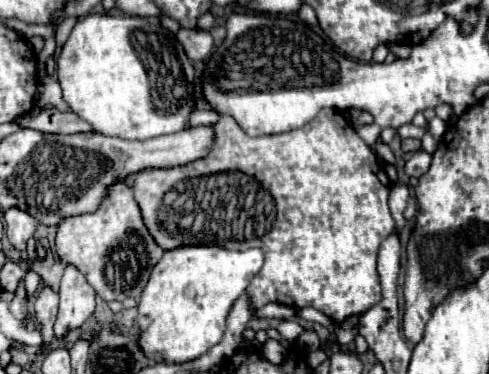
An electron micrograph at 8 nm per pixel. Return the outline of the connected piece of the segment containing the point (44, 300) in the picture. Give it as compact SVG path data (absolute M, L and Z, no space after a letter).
M46 286L38 298L36 298L36 322L40 324L40 332L42 332L42 344L38 348L36 354L46 354L48 346L52 344L54 340L54 332L52 332L52 326L54 326L54 320L56 320L56 312L58 312L58 294L52 292L50 286Z

